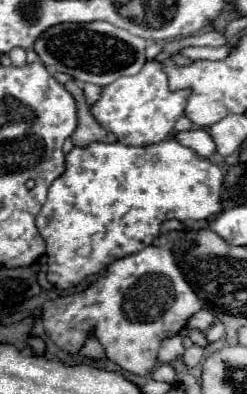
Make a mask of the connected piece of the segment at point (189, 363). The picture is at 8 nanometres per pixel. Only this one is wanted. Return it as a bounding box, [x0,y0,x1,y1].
[182,345,206,367]

